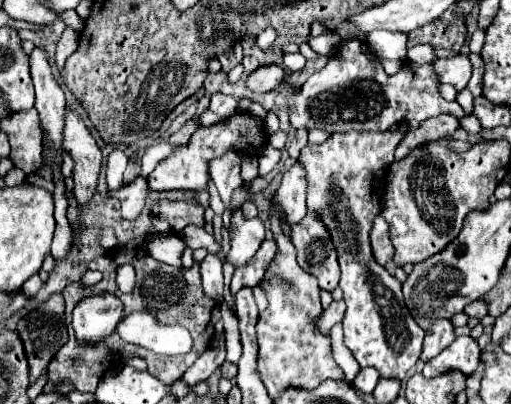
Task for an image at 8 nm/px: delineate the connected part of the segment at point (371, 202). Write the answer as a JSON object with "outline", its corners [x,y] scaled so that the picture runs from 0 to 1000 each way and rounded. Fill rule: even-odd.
{"outline":[[[679,324],[652,329],[628,359],[597,359],[585,384],[585,408],[597,418],[601,443],[601,522],[613,527],[644,572],[652,606],[663,631],[667,656],[667,700],[663,710],[675,725],[679,770],[671,785],[675,814],[675,854],[691,869],[695,889],[706,908],[734,908],[750,938],[781,938],[796,933],[796,918],[816,899],[824,879],[824,854],[832,819],[808,795],[804,775],[789,750],[785,700],[746,661],[726,616],[726,562],[730,542],[746,522],[746,483],[750,483],[750,443],[769,399],[769,374],[795,327],[775,324]]]}

